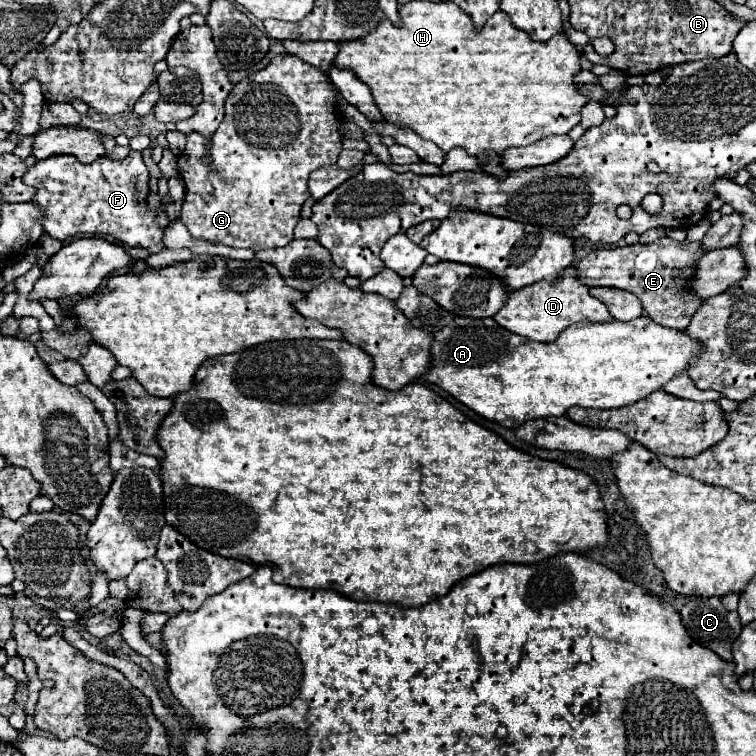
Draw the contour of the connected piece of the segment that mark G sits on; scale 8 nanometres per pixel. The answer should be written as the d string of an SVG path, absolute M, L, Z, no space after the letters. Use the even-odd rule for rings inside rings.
M279 54L267 68L235 84L225 102L225 118L211 136L211 146L207 138L189 134L187 148L177 160L179 174L185 182L181 222L189 228L191 236L233 248L251 248L255 252L289 244L301 206L309 198L309 174L335 164L343 150L339 136L343 118L337 110L337 96L325 74L291 54ZM207 152L211 154L211 168L203 164Z

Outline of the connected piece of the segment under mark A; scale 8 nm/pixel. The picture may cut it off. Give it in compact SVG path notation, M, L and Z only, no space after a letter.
M639 316L631 322L577 322L565 328L559 338L549 344L521 338L501 328L493 318L455 318L433 334L431 368L421 378L443 388L481 418L497 422L505 428L517 428L525 420L561 416L571 406L621 408L635 404L651 392L661 390L673 376L685 372L689 360L699 352L701 344L691 340L685 332L663 328L649 320L649 316Z

